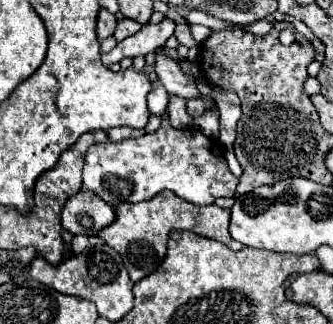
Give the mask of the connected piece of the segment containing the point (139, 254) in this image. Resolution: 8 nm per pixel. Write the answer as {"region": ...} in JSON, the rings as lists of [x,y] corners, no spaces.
{"region":[[[163,191],[155,195],[153,199],[139,201],[139,203],[121,203],[115,209],[115,213],[117,213],[117,219],[109,227],[99,231],[99,237],[121,255],[123,265],[127,267],[129,277],[135,283],[147,277],[149,273],[153,273],[155,269],[159,269],[165,257],[167,235],[173,229],[191,229],[193,233],[221,241],[229,249],[235,249],[235,251],[243,247],[229,235],[229,211],[227,209],[221,209],[217,205],[203,205],[203,207],[193,205],[177,197],[173,191]]]}

